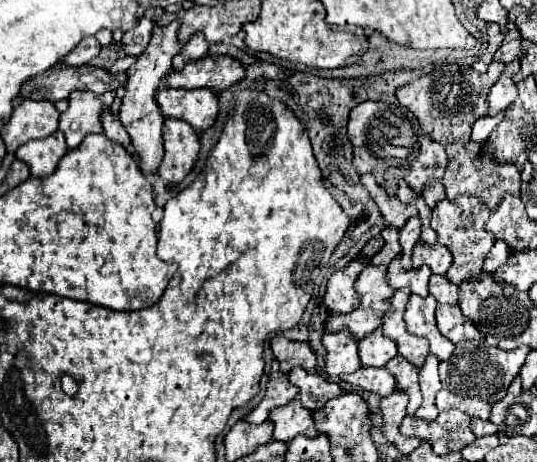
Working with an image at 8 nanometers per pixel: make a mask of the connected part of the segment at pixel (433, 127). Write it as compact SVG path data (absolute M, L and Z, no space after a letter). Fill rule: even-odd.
M492 60L488 66L488 72L480 74L472 68L460 68L458 64L440 64L432 72L420 76L418 80L400 86L396 90L396 98L402 106L406 106L424 126L424 132L432 136L432 140L440 144L450 144L456 140L462 140L464 144L470 142L470 132L472 124L488 114L488 100L486 94L492 88L492 84L500 78L500 72L504 70L504 64L498 60ZM450 74L450 76L446 76ZM440 86L440 88L438 88Z

